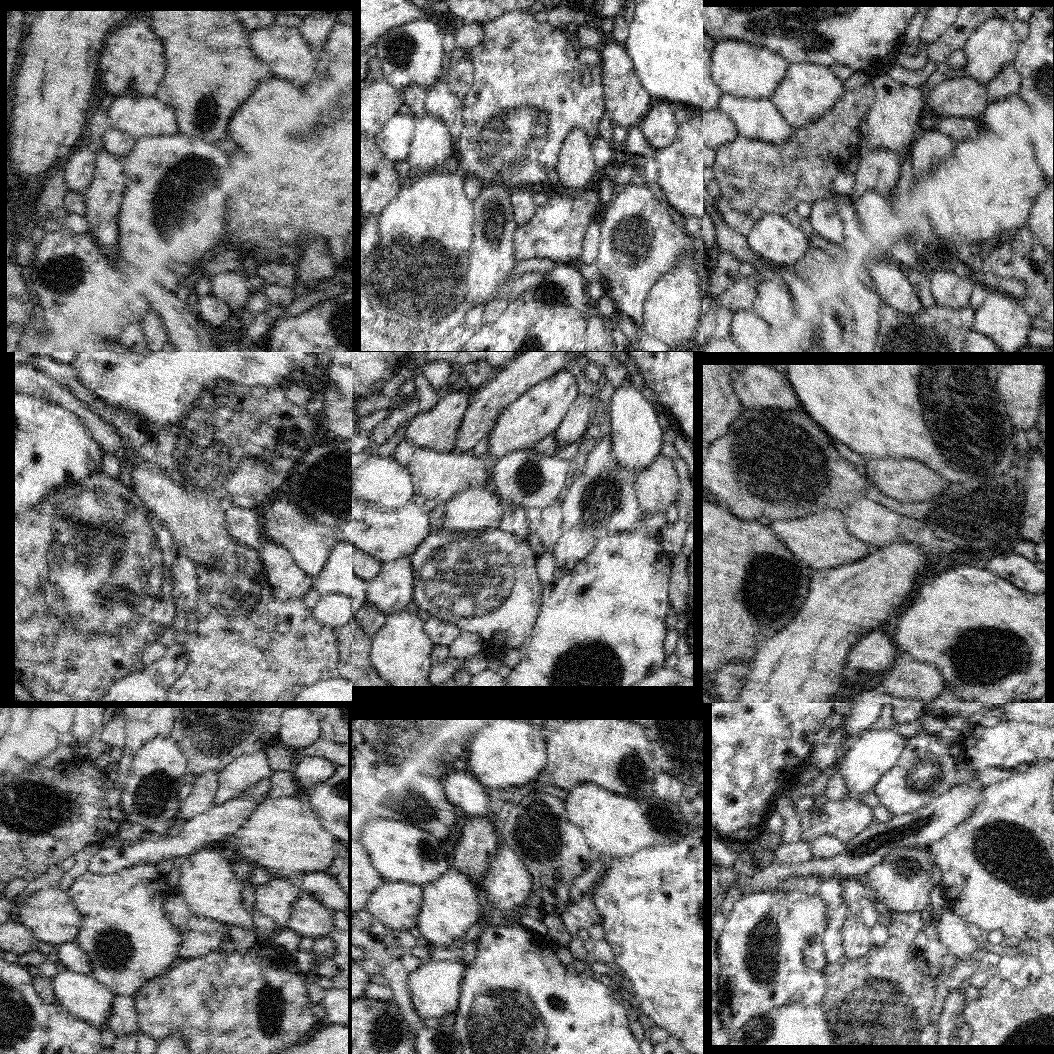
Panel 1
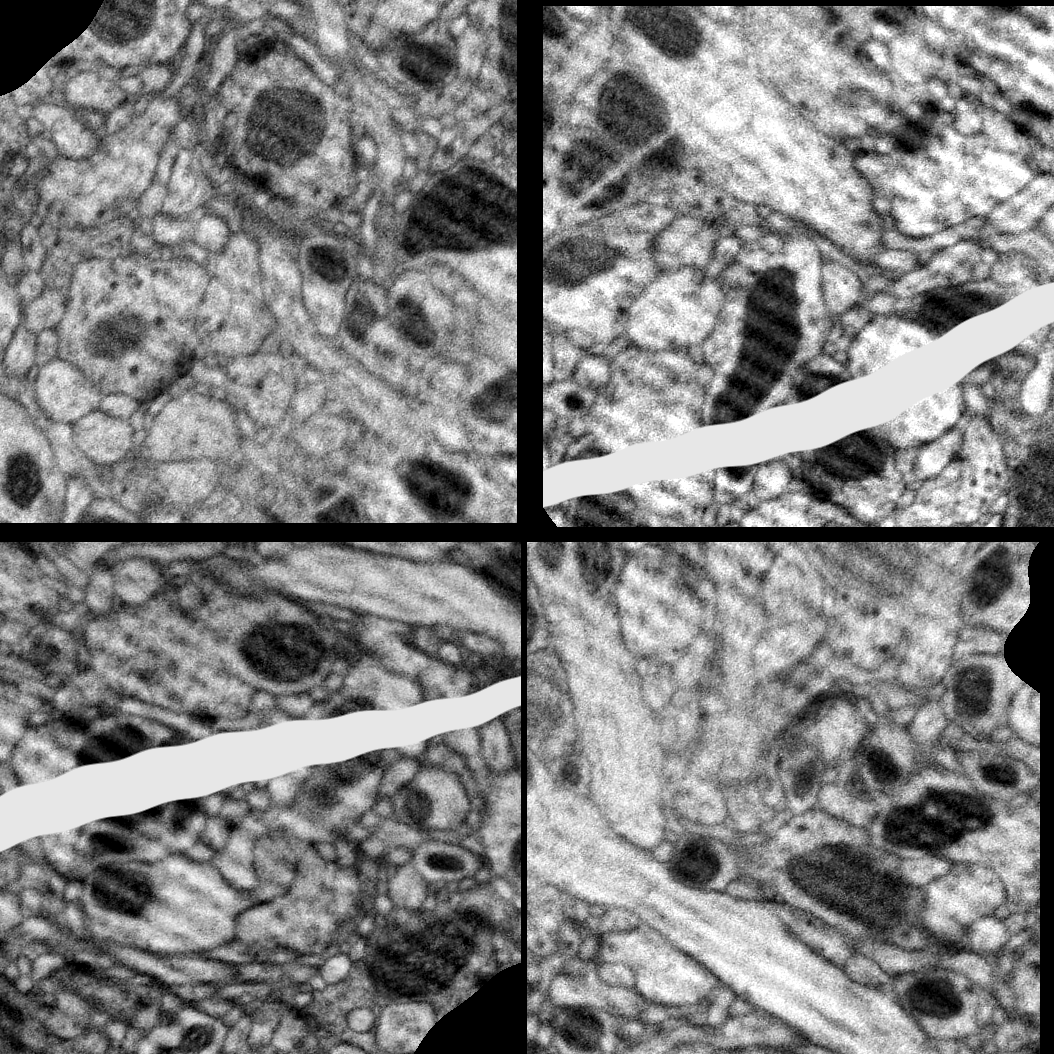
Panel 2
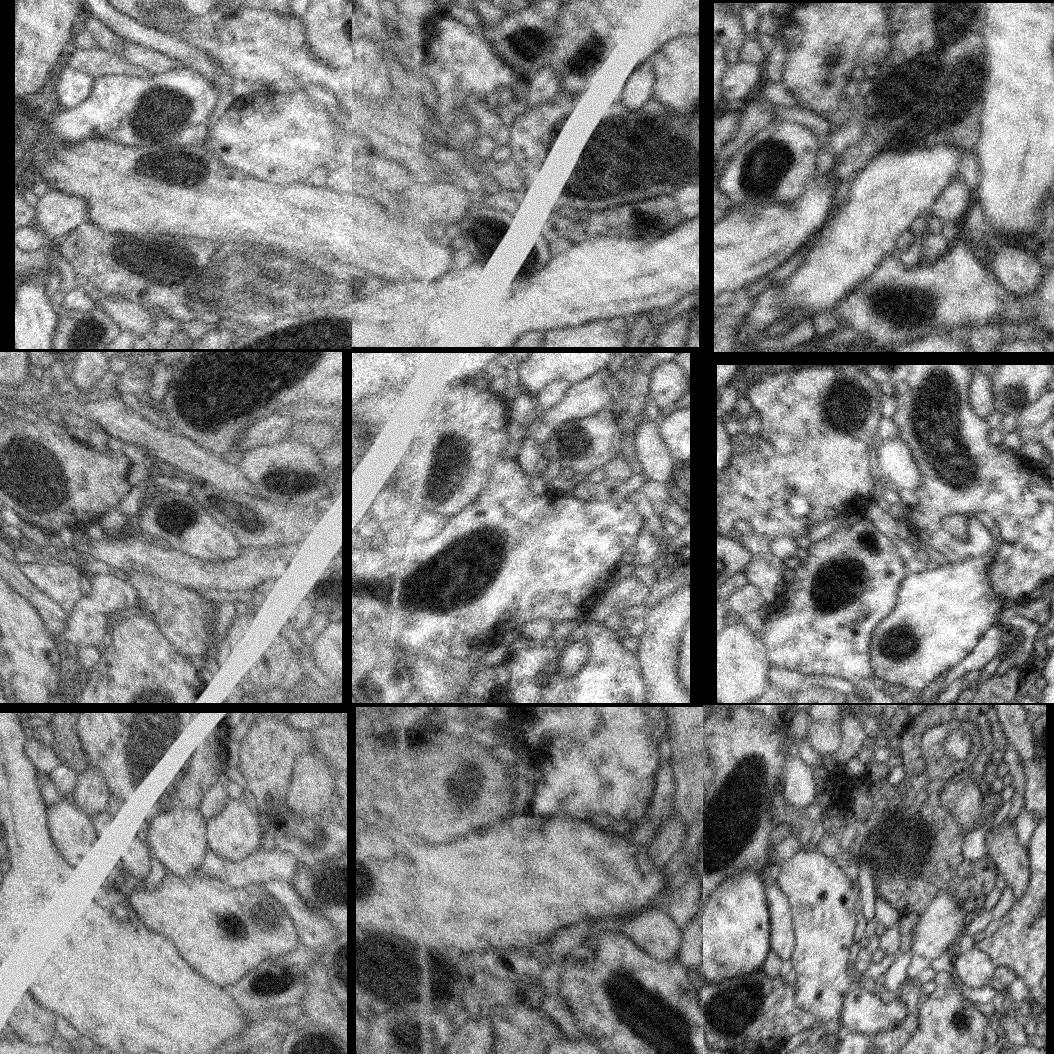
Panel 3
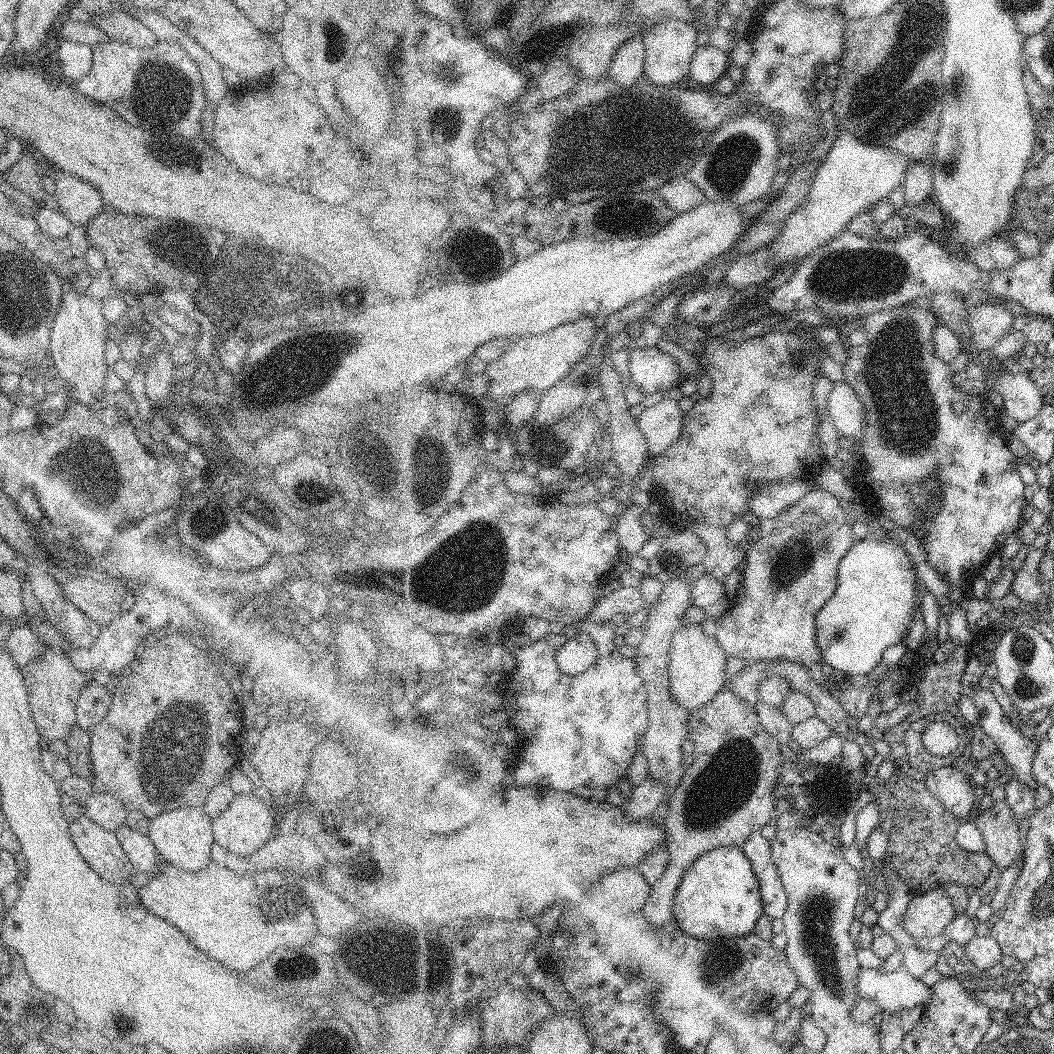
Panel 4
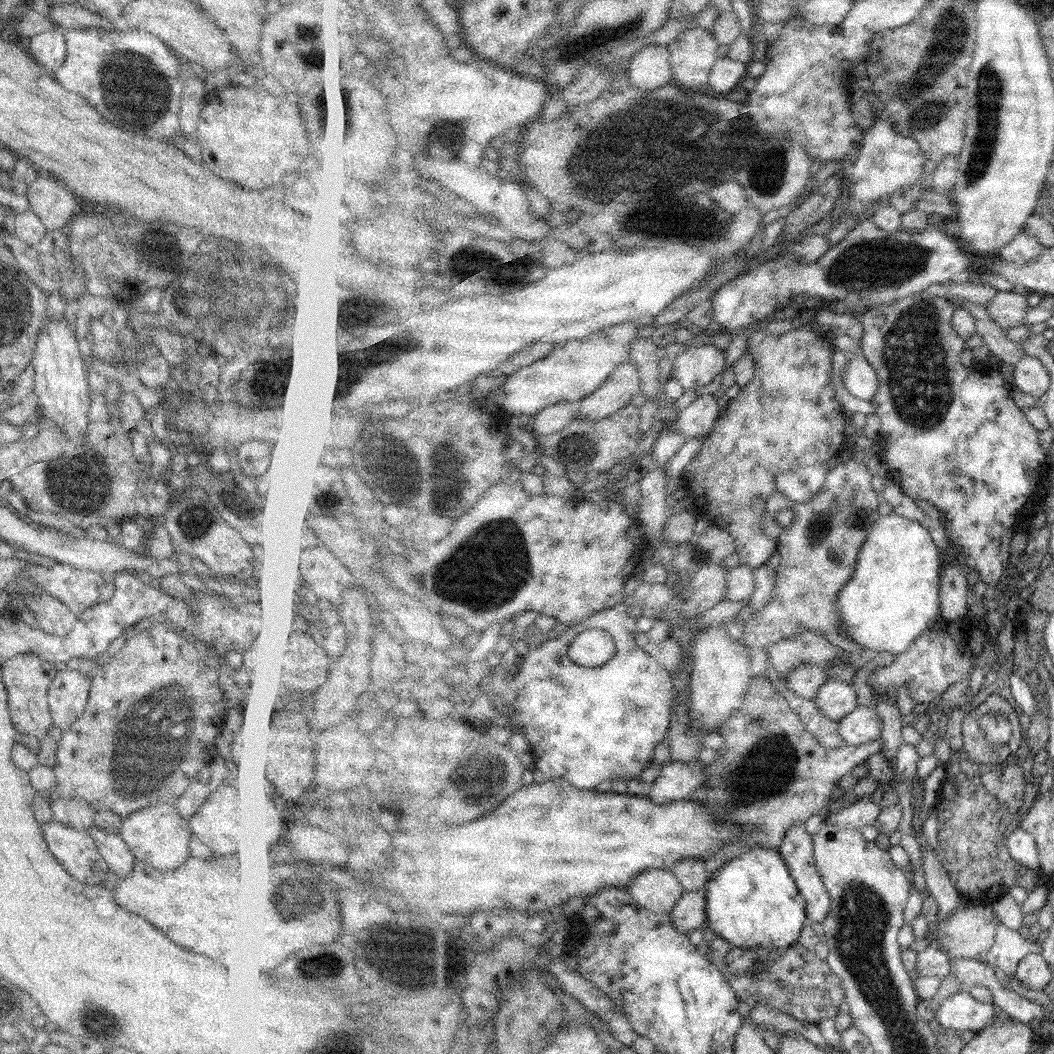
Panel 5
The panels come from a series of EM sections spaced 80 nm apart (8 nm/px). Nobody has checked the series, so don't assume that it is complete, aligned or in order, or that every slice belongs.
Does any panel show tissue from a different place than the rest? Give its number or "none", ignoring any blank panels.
1

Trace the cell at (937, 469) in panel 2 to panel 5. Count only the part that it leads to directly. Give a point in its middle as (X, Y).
(798, 850)

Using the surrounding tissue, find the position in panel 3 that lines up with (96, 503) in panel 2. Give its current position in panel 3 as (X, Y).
(282, 877)

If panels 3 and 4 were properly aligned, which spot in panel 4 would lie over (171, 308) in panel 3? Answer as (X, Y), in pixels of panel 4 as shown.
(195, 302)

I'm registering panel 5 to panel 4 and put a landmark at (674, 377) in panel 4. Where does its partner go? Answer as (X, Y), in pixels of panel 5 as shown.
(716, 372)

